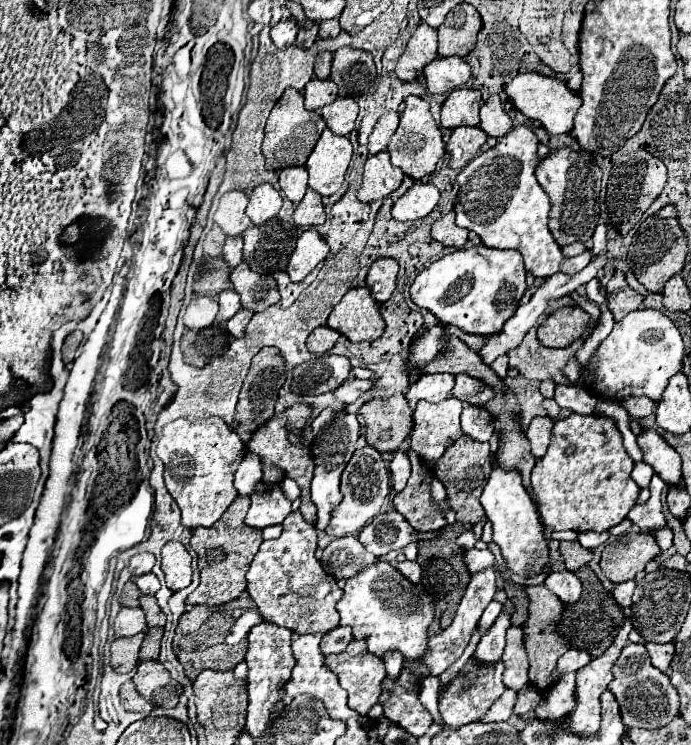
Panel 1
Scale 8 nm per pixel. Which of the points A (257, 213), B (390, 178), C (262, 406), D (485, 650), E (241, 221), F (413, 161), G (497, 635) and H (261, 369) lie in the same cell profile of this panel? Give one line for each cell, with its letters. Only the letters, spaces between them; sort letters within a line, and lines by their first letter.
A
B
C H
D G
E
F

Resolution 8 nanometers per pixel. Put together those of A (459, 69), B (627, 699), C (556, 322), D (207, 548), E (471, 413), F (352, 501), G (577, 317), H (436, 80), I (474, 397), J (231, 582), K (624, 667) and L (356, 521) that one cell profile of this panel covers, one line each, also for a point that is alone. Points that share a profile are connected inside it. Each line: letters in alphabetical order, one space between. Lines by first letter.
A H
B K
C G
D J
E
F L
I

